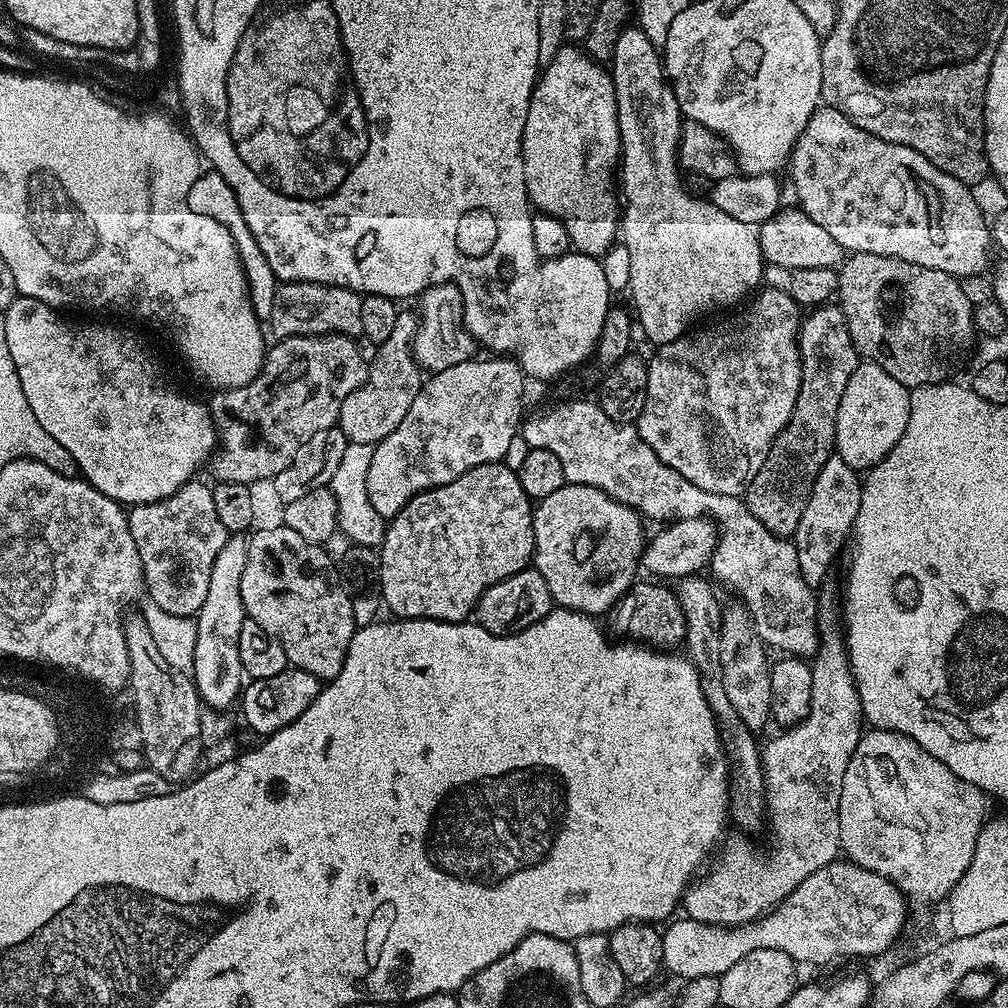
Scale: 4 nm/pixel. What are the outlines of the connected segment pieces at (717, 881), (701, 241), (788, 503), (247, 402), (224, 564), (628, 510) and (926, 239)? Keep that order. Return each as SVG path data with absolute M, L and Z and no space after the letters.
M821 591L818 596L818 607L820 609L820 651L816 653L811 661L812 669L812 685L810 686L810 710L808 717L799 720L793 728L783 729L768 745L762 748L762 763L764 772L764 795L767 796L767 827L772 828L772 848L773 852L769 854L768 861L765 862L760 856L752 856L751 839L740 838L742 840L732 840L728 845L725 843L719 849L720 857L711 864L707 869L708 876L701 875L689 887L688 891L683 893L682 908L685 908L687 919L697 920L703 924L714 924L717 928L738 928L746 924L751 924L753 920L759 920L765 912L769 911L773 906L785 900L794 890L798 890L798 886L802 886L802 882L806 882L806 878L810 878L810 874L814 874L814 870L822 870L822 866L832 864L841 855L840 846L840 829L842 827L842 805L844 803L844 779L846 778L846 768L850 766L850 758L854 754L854 750L858 746L862 735L862 729L865 727L866 721L864 711L860 709L860 695L856 689L856 679L852 677L852 668L848 665L848 649L844 646L845 633L842 631L842 612L838 607L838 600L831 596L830 593Z
M625 26L620 29L612 51L610 71L618 106L622 168L624 164L622 200L623 203L624 200L628 203L628 209L625 212L623 209L618 232L622 237L622 244L624 240L625 250L628 251L631 307L634 309L635 319L640 320L646 330L647 343L659 346L685 335L703 312L736 304L743 296L751 297L761 287L760 279L764 276L766 261L760 249L757 229L753 225L738 222L738 218L730 218L730 214L718 210L711 199L703 195L692 196L687 192L679 157L682 123L680 107L672 93L672 86L664 75L661 53L639 26Z
M821 306L809 311L803 317L798 343L802 366L798 402L794 402L790 422L774 438L762 470L754 474L746 487L746 503L754 518L761 520L775 536L785 538L795 537L798 522L802 522L802 510L806 510L808 489L814 486L822 466L834 454L842 390L846 390L846 382L858 363L858 353L839 306Z
M285 336L273 348L271 345L267 349L264 364L250 383L213 395L216 397L210 407L210 420L222 449L211 461L212 472L217 476L215 479L249 486L255 485L255 480L271 481L272 477L282 474L290 462L294 462L294 454L298 454L314 434L337 427L342 402L346 402L346 398L354 394L354 390L358 390L368 377L369 361L366 356L364 360L356 344L359 343L350 336Z
M229 535L226 546L218 550L210 570L210 586L206 586L206 602L196 613L196 642L192 677L201 701L214 710L226 710L241 695L244 686L244 667L238 658L238 634L246 619L242 606L242 570L246 570L248 542L243 535Z
M565 482L562 490L554 490L550 498L539 501L532 513L532 555L534 567L542 574L542 578L546 578L546 586L550 586L553 601L561 609L582 612L588 618L596 618L599 612L607 613L615 608L616 603L625 596L637 579L636 568L638 572L642 564L646 547L643 523L645 521L635 508L610 498L594 486Z
M821 106L814 110L810 122L806 122L806 130L798 138L798 142L792 148L792 158L790 161L790 173L792 172L792 188L796 191L799 208L807 216L814 218L818 226L822 226L829 234L834 237L834 242L842 246L845 253L865 252L866 254L878 254L886 258L898 258L902 262L914 262L914 266L926 266L930 270L942 270L946 274L963 278L966 276L979 276L987 273L990 268L988 264L988 248L993 247L992 230L985 214L978 208L972 197L972 189L969 185L964 184L958 178L946 174L946 170L938 170L934 162L922 158L918 150L910 150L910 146L905 144L895 144L886 142L866 130L862 130L846 114L842 114L836 108Z

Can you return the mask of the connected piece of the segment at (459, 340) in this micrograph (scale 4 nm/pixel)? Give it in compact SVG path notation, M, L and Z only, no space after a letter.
M435 284L418 297L418 323L412 335L412 353L425 373L441 372L477 355L477 341L464 326L464 299L455 284Z

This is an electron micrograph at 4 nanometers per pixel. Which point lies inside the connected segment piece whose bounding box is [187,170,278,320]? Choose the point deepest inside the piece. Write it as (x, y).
(210, 195)

